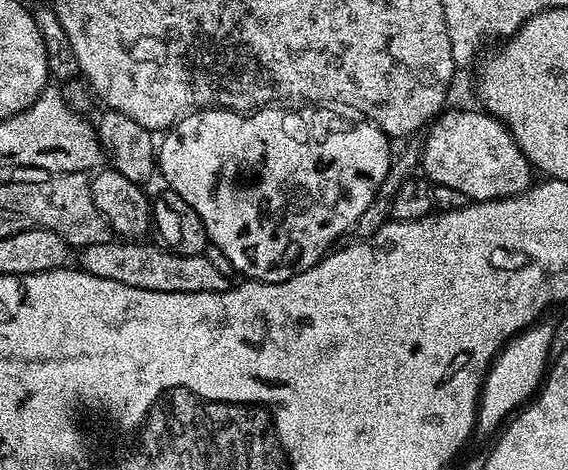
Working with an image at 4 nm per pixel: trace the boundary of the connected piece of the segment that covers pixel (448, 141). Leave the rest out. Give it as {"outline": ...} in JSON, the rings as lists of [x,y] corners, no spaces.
{"outline":[[[451,108],[442,111],[441,115],[428,125],[424,133],[426,136],[421,144],[419,168],[425,179],[433,184],[451,186],[451,190],[459,190],[459,194],[463,194],[471,202],[502,200],[526,192],[534,183],[535,169],[523,154],[523,150],[519,150],[515,138],[509,132],[509,127],[484,110],[472,112],[469,108]]]}

